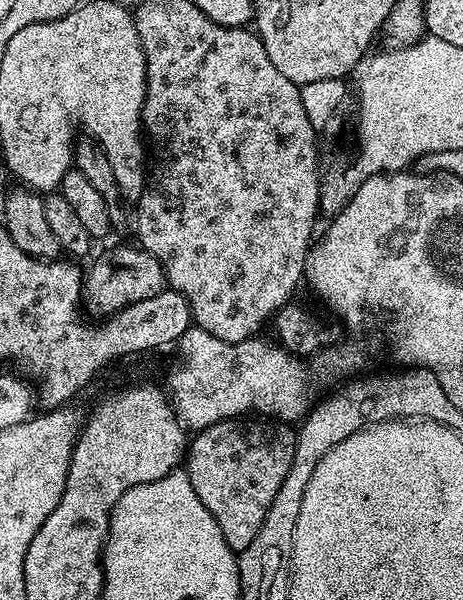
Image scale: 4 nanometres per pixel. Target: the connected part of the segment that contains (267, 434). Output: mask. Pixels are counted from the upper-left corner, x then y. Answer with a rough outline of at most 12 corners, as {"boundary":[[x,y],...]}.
{"boundary":[[228,417],[184,461],[230,549],[256,539],[297,432]]}

